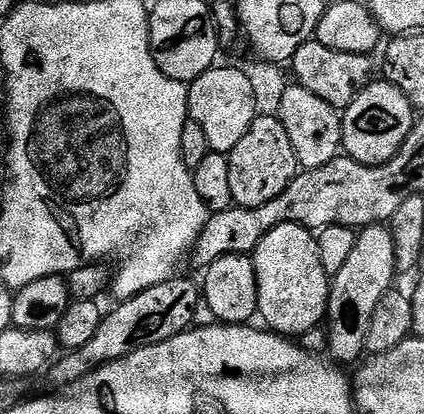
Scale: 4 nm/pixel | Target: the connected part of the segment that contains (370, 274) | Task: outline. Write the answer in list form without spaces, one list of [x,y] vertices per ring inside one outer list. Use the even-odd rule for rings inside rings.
[[[384,225],[363,228],[355,238],[351,256],[344,261],[343,268],[331,278],[329,305],[327,307],[326,326],[328,325],[328,347],[329,356],[338,363],[350,363],[365,352],[368,327],[371,325],[372,315],[375,313],[376,305],[393,286],[394,267],[396,257],[398,258],[398,247],[395,236],[391,230]]]

